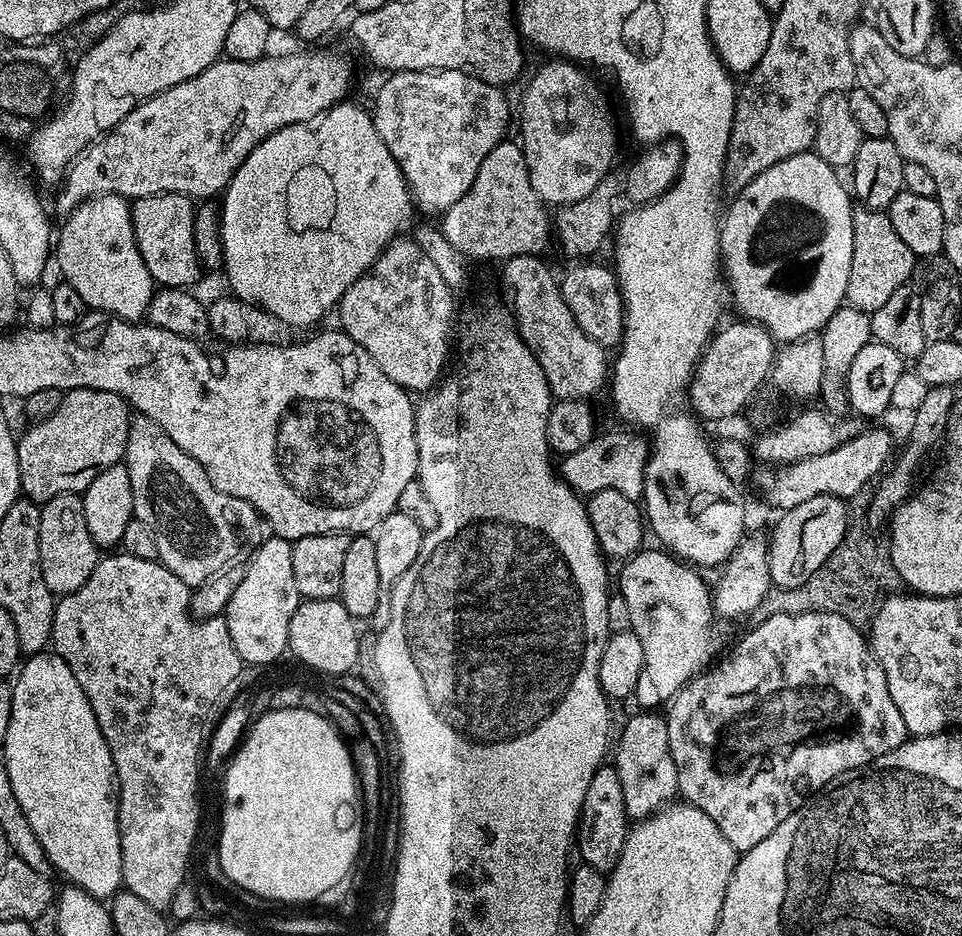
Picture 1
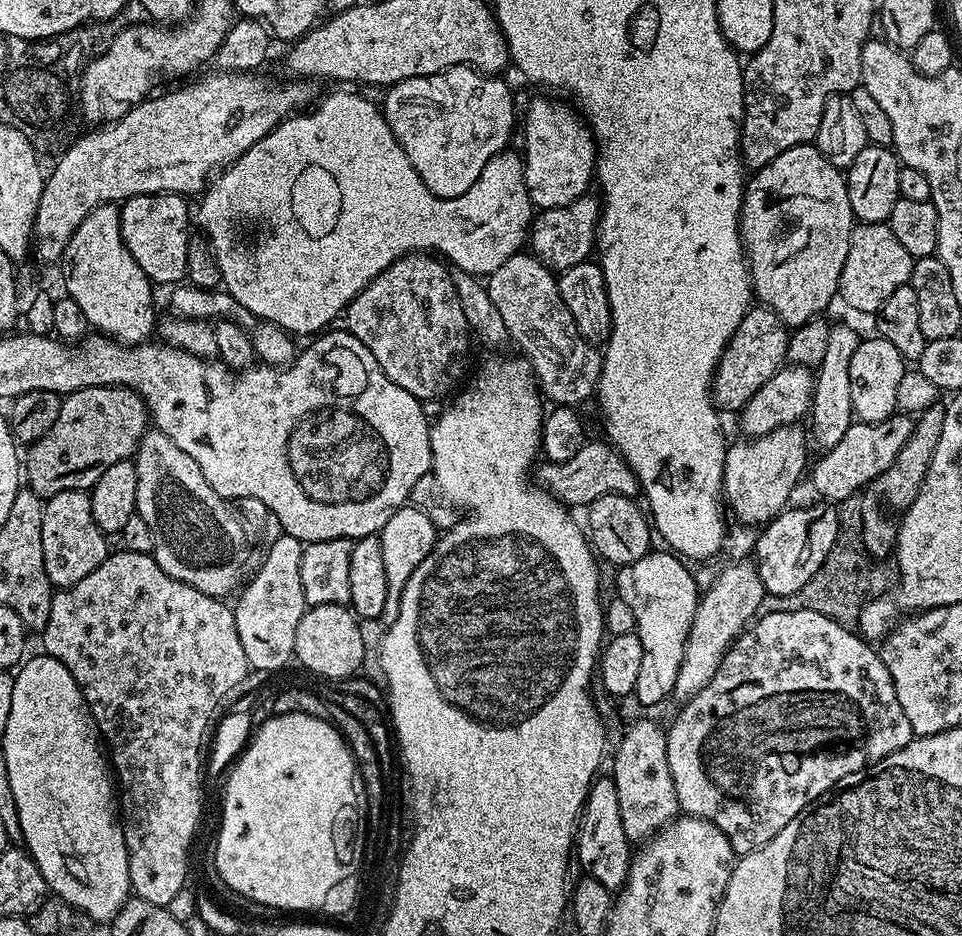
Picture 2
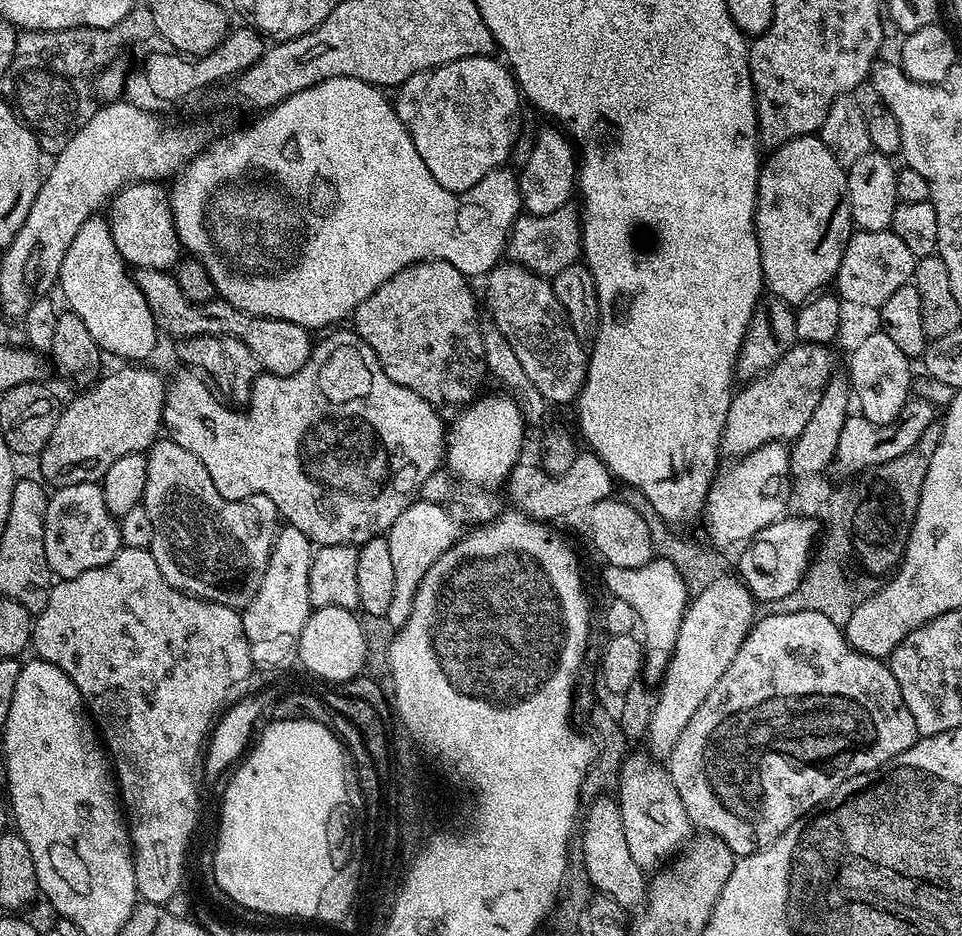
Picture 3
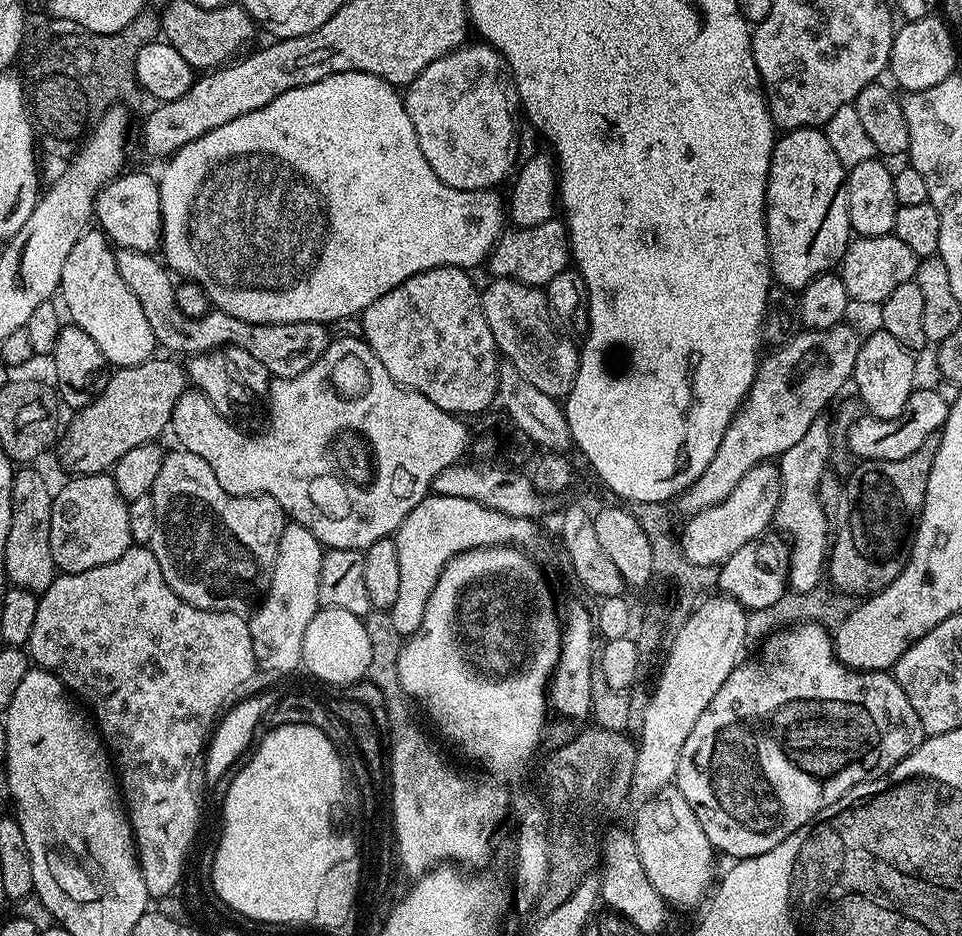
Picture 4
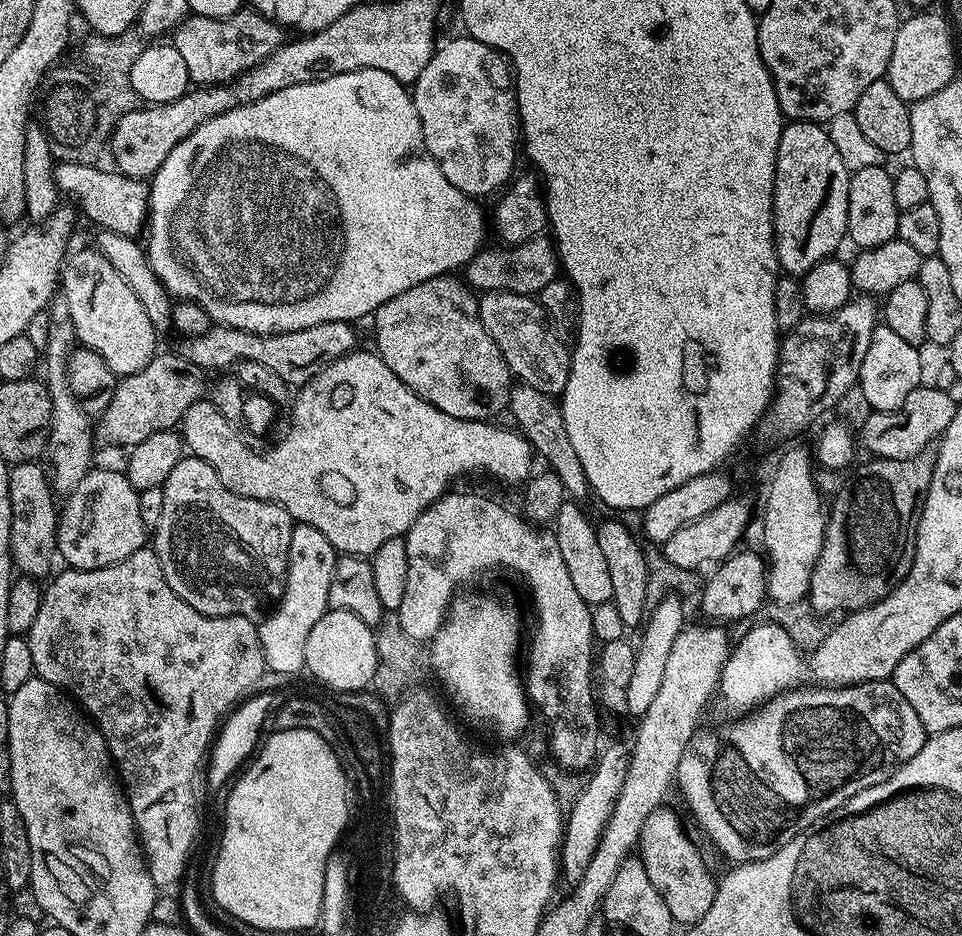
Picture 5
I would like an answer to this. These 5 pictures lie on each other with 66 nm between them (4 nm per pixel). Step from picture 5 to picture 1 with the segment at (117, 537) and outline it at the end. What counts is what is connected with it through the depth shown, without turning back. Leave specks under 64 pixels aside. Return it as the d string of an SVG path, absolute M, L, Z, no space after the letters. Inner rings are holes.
M67 492L66 494L58 494L54 498L43 501L40 504L40 521L38 522L38 554L42 562L42 578L46 578L46 586L52 591L53 597L59 598L70 594L74 590L78 590L78 586L82 586L86 582L86 578L90 578L90 574L94 574L94 566L102 558L101 549L97 548L94 538L90 538L90 530L86 530L86 514L84 513L83 499L77 493Z

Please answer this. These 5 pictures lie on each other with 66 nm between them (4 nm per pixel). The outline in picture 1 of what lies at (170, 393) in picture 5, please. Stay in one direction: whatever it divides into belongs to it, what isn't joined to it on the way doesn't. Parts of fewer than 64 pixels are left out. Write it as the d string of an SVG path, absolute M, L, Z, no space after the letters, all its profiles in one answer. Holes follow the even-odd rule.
M74 388L63 393L61 405L48 417L37 419L24 428L16 445L20 490L27 499L43 502L58 494L74 492L83 494L110 466L121 463L126 450L126 438L130 423L130 405L118 394L93 388Z

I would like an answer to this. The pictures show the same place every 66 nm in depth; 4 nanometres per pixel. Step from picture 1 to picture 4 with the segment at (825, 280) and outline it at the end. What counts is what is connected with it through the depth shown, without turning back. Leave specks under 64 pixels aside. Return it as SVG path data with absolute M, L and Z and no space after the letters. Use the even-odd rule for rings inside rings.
M793 128L785 131L772 148L768 185L764 199L764 221L768 239L768 261L775 283L781 288L802 290L814 278L839 265L850 243L846 170L820 128Z

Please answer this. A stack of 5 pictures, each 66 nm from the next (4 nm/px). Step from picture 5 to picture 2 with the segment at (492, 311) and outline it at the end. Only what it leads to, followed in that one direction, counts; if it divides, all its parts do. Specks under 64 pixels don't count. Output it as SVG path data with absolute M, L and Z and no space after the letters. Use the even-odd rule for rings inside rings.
M527 251L514 253L498 270L487 277L486 287L490 294L490 302L498 306L498 314L502 314L502 322L506 322L511 343L517 344L519 355L527 360L536 376L536 383L543 395L548 396L556 406L580 406L588 395L597 391L600 382L601 353L597 345L590 343L578 330L570 310L566 310L566 302L562 302L560 285L551 268L548 268Z

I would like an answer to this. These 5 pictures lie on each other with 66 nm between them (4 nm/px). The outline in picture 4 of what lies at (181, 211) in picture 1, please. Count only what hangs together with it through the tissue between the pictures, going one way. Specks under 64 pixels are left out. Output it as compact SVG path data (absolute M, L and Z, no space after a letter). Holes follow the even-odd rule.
M131 170L117 176L96 196L94 220L99 231L103 232L116 248L155 253L161 247L162 234L159 179L148 172Z

